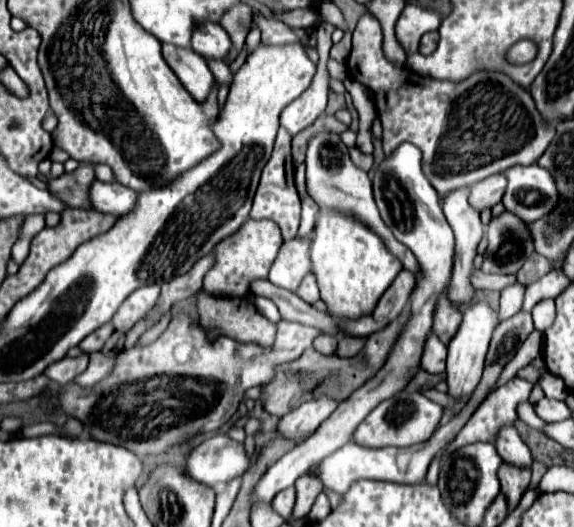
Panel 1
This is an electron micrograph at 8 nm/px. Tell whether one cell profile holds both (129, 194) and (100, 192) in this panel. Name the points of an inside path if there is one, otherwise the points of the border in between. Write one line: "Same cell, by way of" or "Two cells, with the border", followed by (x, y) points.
Same cell, by way of (119, 201)

